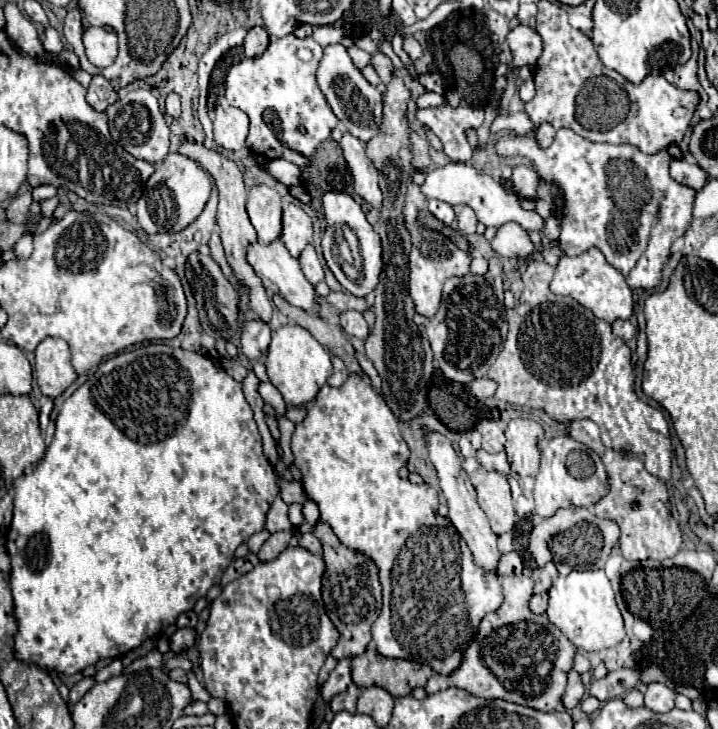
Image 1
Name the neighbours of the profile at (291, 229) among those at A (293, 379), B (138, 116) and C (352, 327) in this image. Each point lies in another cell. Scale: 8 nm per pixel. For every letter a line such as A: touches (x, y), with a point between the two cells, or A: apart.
A: apart
B: apart
C: apart

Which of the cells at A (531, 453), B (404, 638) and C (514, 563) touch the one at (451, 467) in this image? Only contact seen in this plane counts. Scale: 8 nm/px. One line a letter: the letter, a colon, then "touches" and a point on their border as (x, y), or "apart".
A: apart
B: touches (479, 565)
C: touches (497, 563)

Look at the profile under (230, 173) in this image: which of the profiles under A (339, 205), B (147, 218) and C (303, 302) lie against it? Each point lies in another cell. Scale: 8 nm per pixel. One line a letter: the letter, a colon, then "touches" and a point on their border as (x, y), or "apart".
A: apart
B: touches (192, 159)
C: touches (250, 263)

